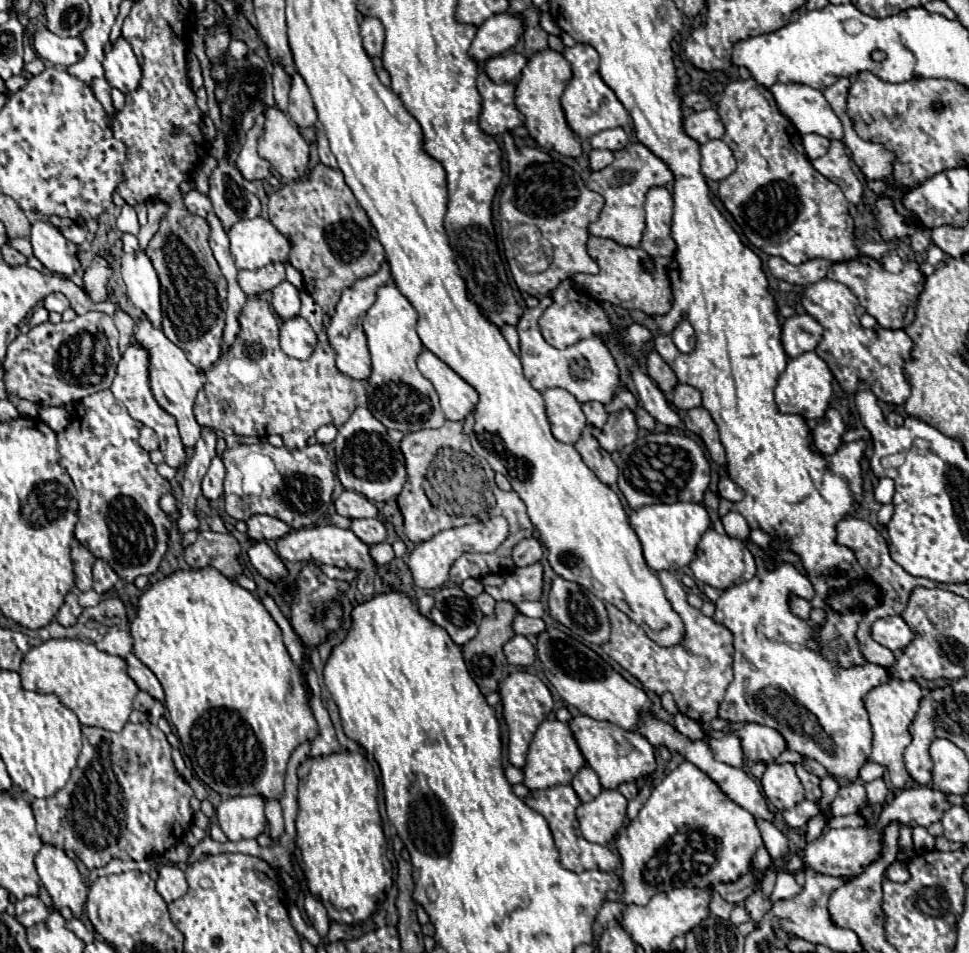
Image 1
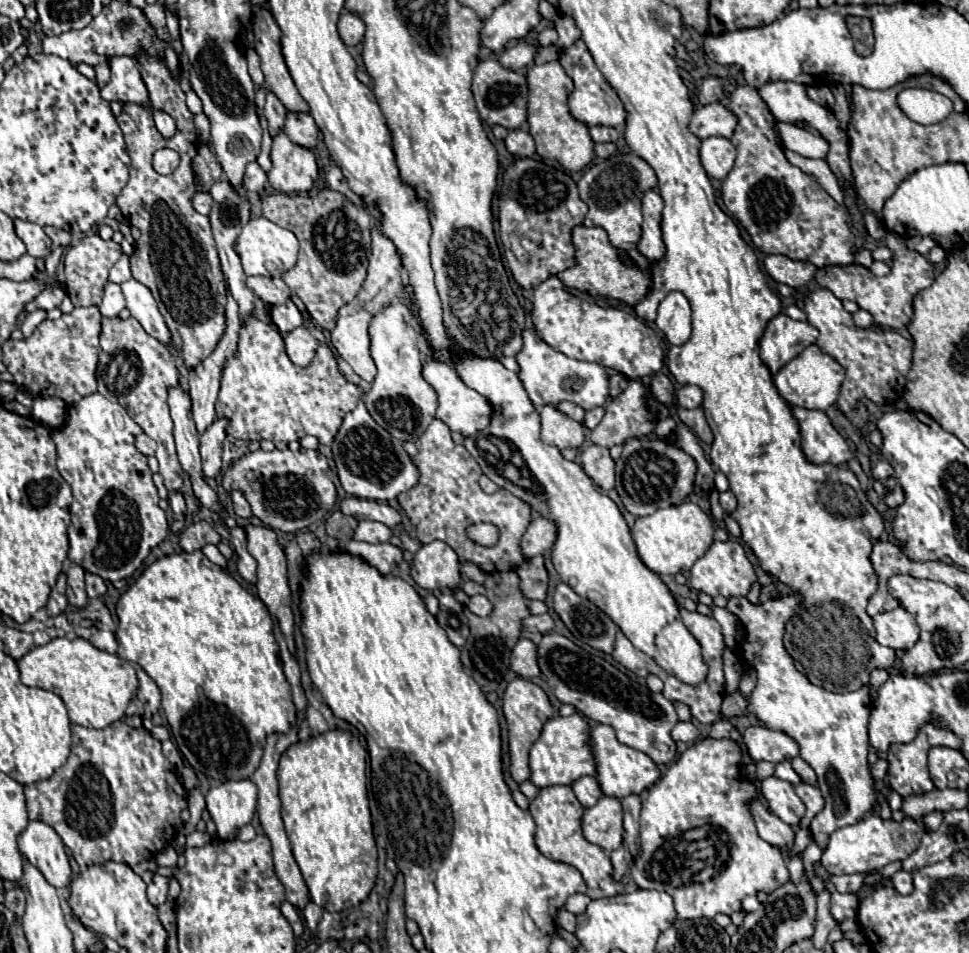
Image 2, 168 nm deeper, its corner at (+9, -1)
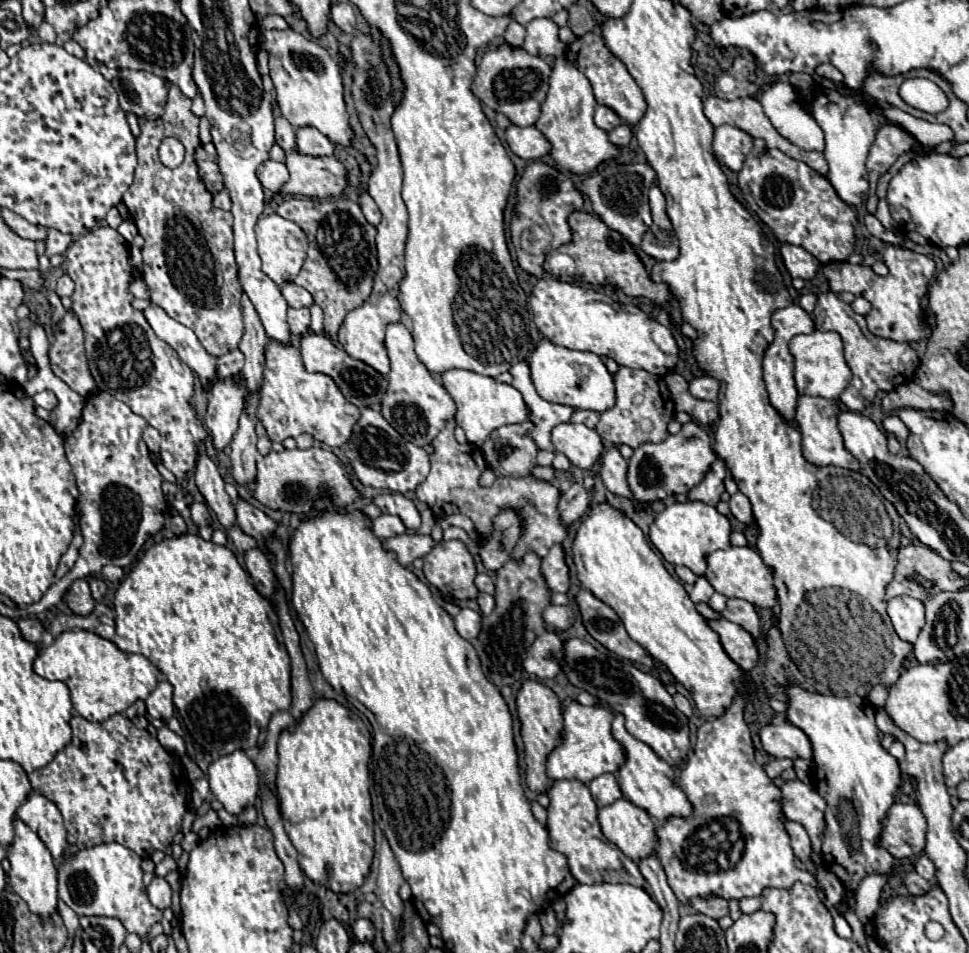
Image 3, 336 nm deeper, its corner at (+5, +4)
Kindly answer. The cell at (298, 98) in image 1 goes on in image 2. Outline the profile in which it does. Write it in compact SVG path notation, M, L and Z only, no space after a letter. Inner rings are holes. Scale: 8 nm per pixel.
M290 112L286 116L286 126L284 126L286 136L304 148L314 148L318 142L318 126L310 114L294 114Z

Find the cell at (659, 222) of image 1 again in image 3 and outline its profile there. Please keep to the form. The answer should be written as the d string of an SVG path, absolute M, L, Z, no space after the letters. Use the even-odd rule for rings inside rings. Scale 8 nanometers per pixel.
M656 185L650 187L650 209L654 223L646 231L640 247L658 261L674 261L678 257L678 239L666 215L666 199Z

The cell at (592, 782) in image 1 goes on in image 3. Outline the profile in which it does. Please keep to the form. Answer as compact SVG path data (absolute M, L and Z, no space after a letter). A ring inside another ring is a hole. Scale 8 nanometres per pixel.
M604 773L604 775L596 777L596 779L592 779L588 783L588 789L590 789L592 799L594 799L594 803L598 807L610 805L610 801L616 801L618 797L622 797L620 787L616 783L616 777L612 773Z

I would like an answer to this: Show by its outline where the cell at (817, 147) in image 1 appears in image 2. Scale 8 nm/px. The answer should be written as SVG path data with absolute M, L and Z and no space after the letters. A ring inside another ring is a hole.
M776 122L776 130L784 148L798 152L806 158L826 158L828 142L820 134L812 134L796 124Z

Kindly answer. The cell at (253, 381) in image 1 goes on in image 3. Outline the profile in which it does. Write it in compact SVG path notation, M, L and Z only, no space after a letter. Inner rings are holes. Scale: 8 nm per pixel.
M268 339L266 345L266 365L262 385L256 391L250 391L242 373L234 375L234 381L246 387L246 401L252 393L258 395L260 403L256 407L256 419L264 425L270 441L284 441L288 437L298 437L300 433L310 433L314 439L330 445L342 447L352 433L354 421L358 421L360 409L346 401L338 385L330 375L308 373L302 365L300 351L292 345L282 345L280 341Z

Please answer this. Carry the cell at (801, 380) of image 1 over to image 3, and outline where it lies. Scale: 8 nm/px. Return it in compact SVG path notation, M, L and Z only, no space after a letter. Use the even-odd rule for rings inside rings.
M814 331L810 335L796 335L790 341L790 351L794 355L794 379L798 395L812 395L824 399L838 399L840 393L848 387L852 371L844 359L842 339L834 331Z

